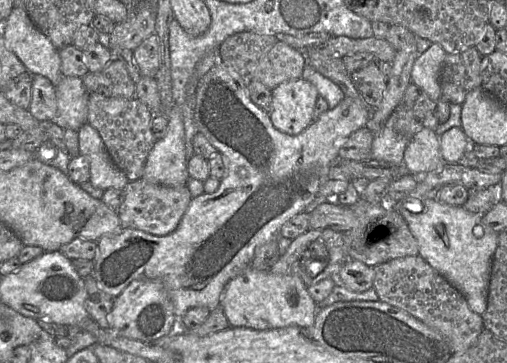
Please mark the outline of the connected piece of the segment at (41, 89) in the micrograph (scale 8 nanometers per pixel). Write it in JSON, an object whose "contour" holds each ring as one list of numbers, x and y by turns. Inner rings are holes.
{"contour":[[32,75,32,98,28,111,38,121,52,121,56,116,56,87,42,75]]}

